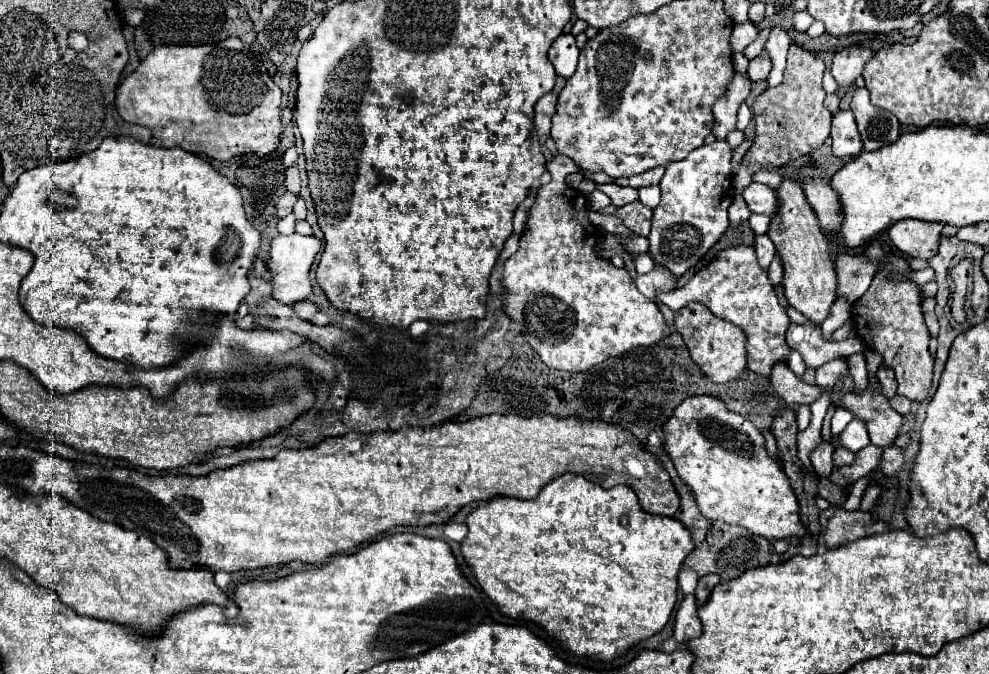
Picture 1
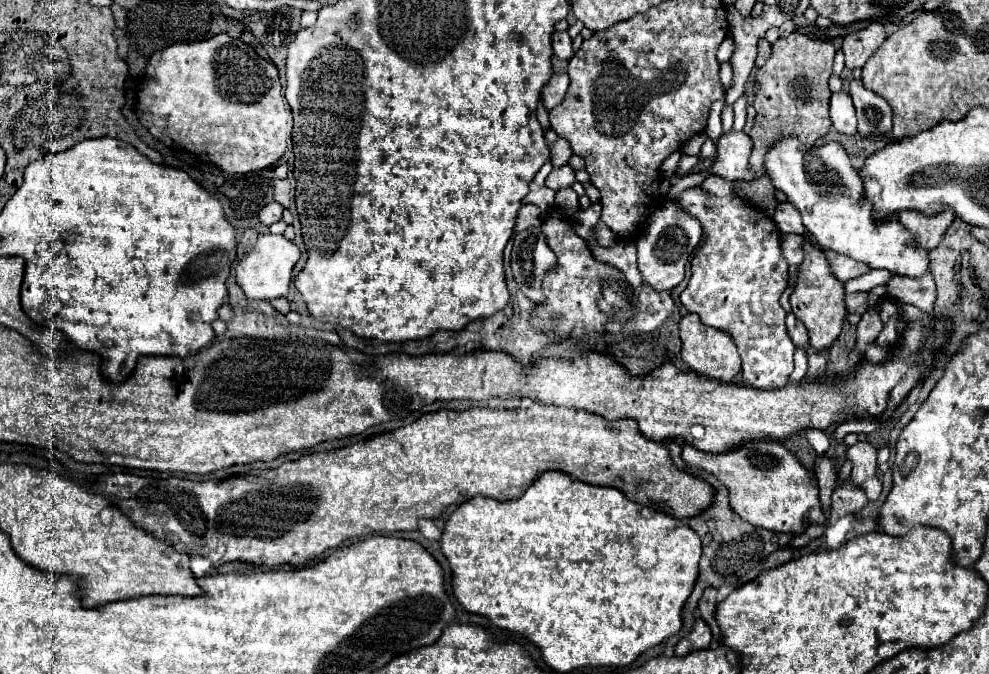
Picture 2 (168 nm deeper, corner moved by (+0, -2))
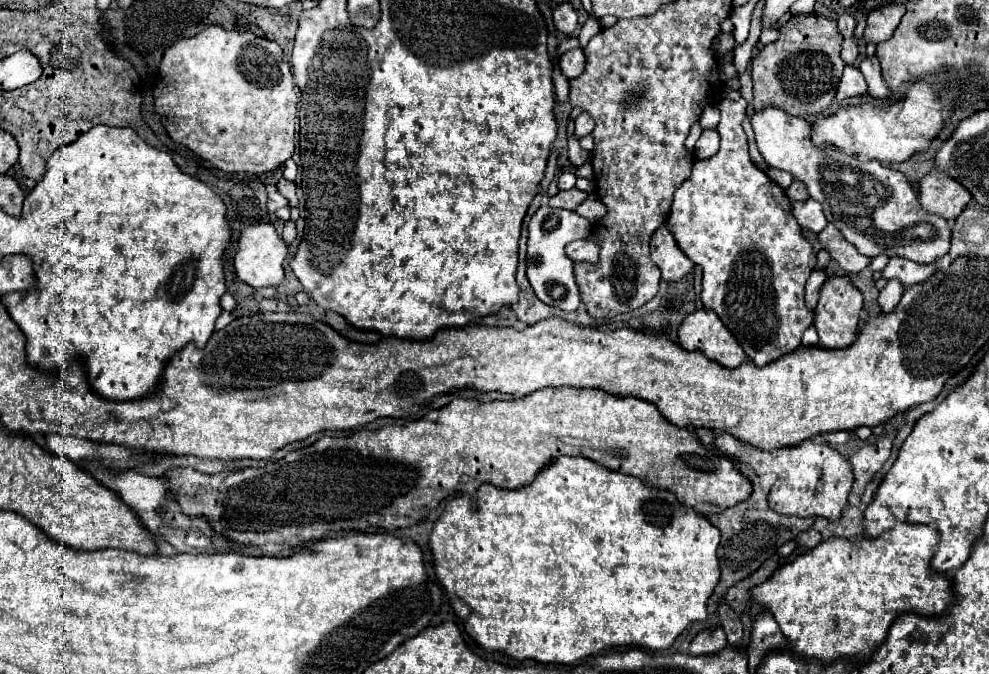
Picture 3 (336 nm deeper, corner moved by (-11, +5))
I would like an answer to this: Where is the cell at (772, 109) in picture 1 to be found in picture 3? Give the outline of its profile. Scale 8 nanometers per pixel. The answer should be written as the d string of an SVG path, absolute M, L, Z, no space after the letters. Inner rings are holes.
M791 15L791 19L779 29L779 37L773 43L767 43L751 63L751 73L753 73L753 107L763 107L767 105L779 105L787 113L795 117L809 119L813 115L823 113L831 99L835 97L835 83L843 73L843 59L839 55L841 51L841 33L837 29L837 23L833 19L827 19L823 15Z

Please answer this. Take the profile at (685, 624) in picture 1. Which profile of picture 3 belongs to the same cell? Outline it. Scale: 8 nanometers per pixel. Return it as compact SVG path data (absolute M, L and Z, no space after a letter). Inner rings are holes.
M715 629L715 631L701 631L689 645L689 653L691 655L711 655L711 653L719 653L727 647L727 639L723 629Z

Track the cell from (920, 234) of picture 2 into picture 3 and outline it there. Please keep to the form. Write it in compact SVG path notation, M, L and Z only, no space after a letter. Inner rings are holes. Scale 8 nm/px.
M929 171L919 183L919 199L927 211L939 213L953 221L969 203L971 193L943 171Z

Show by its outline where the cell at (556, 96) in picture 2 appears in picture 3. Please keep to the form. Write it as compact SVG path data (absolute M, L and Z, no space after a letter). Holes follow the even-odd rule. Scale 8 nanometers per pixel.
M571 49L567 53L561 55L561 69L563 69L563 75L567 79L575 79L583 73L585 69L585 55L583 55L583 49Z

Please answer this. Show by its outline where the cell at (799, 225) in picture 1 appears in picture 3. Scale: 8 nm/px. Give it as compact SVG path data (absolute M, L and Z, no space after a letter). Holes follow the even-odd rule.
M847 277L827 279L821 289L821 297L817 303L817 317L813 323L819 333L819 347L825 347L825 349L849 347L857 339L857 325L859 325L861 309L863 309L863 295L857 287L851 285Z

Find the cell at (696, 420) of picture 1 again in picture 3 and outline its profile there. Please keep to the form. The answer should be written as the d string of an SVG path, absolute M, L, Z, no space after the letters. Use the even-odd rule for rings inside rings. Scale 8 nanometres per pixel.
M721 433L717 435L715 445L727 457L733 457L737 461L745 461L747 465L751 465L751 469L755 469L757 475L775 475L775 481L769 493L771 509L789 517L827 517L831 521L837 521L841 517L841 511L847 505L847 497L853 485L853 469L851 469L851 463L829 443L807 439L787 449L779 447L773 451L767 451L767 449L759 449L749 443L743 443L737 437L731 437L727 433Z

